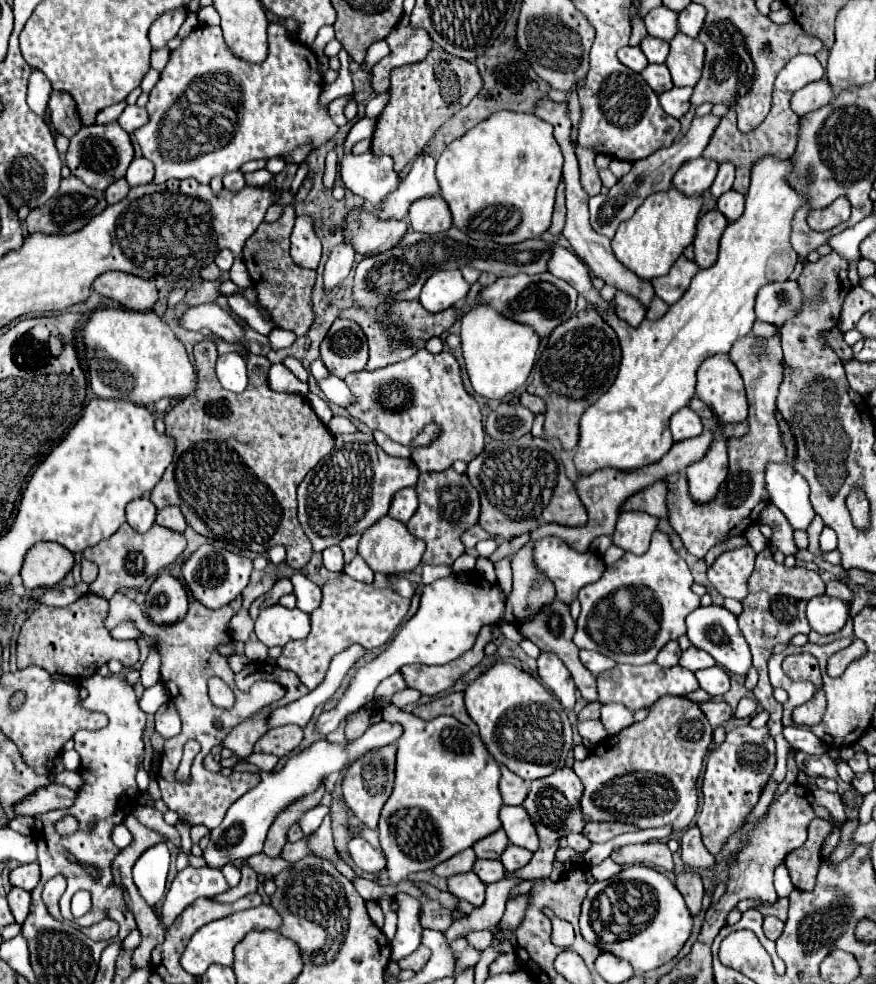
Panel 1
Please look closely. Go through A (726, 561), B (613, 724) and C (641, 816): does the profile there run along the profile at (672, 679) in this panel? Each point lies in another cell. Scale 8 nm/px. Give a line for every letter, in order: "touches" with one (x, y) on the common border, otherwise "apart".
A: apart
B: touches (621, 703)
C: touches (666, 695)

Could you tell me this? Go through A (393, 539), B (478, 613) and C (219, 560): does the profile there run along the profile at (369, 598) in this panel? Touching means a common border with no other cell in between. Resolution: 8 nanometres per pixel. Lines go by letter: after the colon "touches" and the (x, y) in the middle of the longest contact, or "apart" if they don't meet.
A: touches (382, 572)
B: touches (395, 631)
C: apart

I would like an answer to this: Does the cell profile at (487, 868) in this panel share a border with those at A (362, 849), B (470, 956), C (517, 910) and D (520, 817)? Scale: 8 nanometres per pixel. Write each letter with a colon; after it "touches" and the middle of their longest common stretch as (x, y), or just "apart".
A: apart
B: apart
C: apart
D: apart

